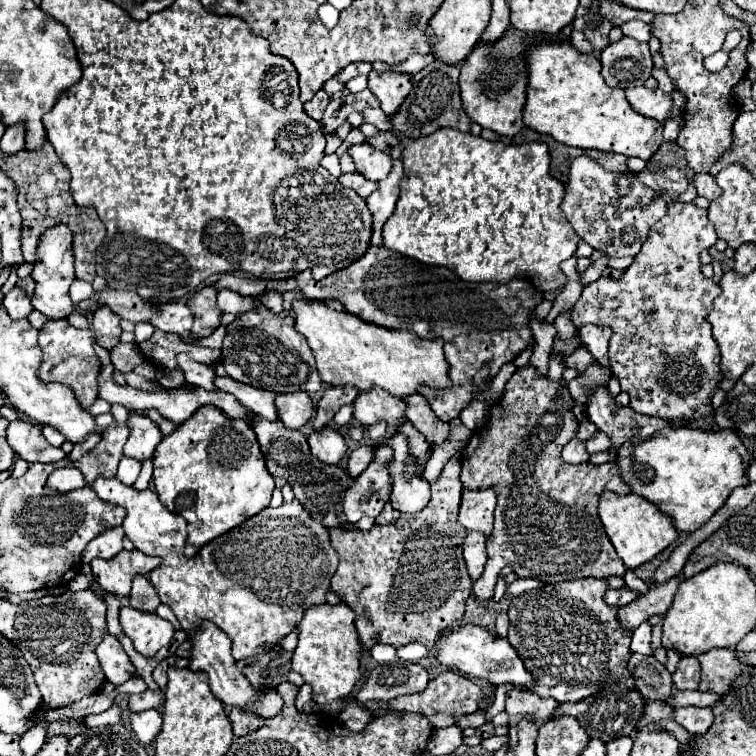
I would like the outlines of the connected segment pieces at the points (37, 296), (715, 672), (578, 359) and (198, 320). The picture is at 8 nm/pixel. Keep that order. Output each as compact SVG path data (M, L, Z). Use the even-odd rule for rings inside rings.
M54 226L44 238L40 238L38 258L34 264L32 278L36 280L36 290L32 296L32 306L46 314L48 318L68 318L74 312L74 304L70 300L70 284L74 282L74 254L72 254L72 232L66 226Z
M716 648L702 656L698 656L702 666L702 678L698 690L728 694L736 676L742 672L750 672L750 664L738 658L738 652L732 648Z
M586 346L576 348L576 352L572 352L572 354L560 354L560 356L562 356L562 364L564 364L564 366L570 366L570 368L576 368L578 374L584 374L584 370L586 370L588 366L598 364L596 358L588 352Z
M202 286L196 294L192 294L186 302L186 306L194 314L194 326L192 326L192 336L202 338L210 336L222 322L222 310L216 304L216 294L218 290L214 286Z

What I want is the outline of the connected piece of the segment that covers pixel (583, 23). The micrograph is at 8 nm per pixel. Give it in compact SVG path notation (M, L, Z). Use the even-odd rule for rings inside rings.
M588 12L586 16L576 18L574 20L574 28L586 34L586 38L596 48L596 52L600 52L602 48L608 46L608 34L612 30L612 24L606 18L602 18L600 14Z

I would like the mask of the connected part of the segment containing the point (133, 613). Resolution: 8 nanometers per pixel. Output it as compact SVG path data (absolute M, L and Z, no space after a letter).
M132 606L120 608L120 626L124 634L134 642L134 648L146 658L156 656L156 652L174 636L174 628L168 620L156 614L140 612Z

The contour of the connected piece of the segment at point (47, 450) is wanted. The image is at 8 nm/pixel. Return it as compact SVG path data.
M26 420L10 422L8 444L14 448L14 452L22 460L26 460L30 464L34 464L34 462L50 464L50 462L58 462L58 460L66 458L66 454L60 448L54 448L52 444L48 444L48 440L42 436L40 424L32 424Z

